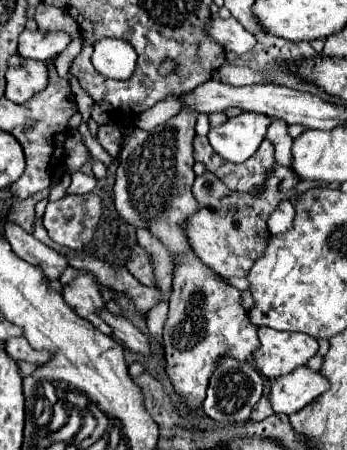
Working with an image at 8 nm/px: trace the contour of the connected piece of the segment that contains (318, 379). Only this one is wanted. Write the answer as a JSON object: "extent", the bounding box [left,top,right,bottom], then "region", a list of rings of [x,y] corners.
{"extent":[271,365,331,413],"region":[[[307,365],[293,369],[291,373],[277,377],[271,385],[271,403],[275,413],[297,413],[301,407],[309,405],[313,399],[329,391],[331,383],[321,371],[315,371]]]}

